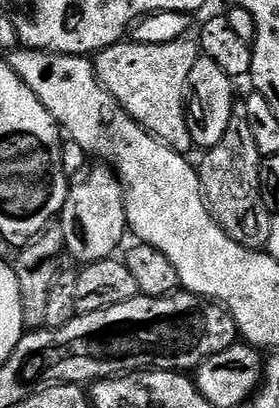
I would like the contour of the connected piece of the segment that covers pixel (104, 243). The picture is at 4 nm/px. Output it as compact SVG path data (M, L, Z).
M95 164L82 176L74 179L70 183L67 199L63 211L59 213L57 224L63 233L66 253L70 257L72 254L79 264L112 257L123 234L128 233L123 186L119 183L115 171L106 164Z

